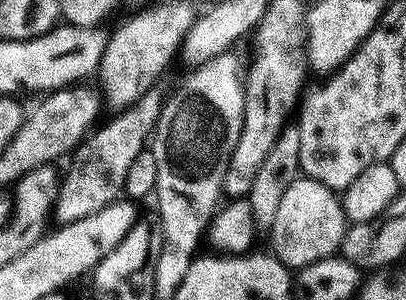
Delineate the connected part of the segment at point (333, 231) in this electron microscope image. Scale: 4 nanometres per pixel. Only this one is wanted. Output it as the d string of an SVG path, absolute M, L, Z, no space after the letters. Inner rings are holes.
M300 176L284 192L274 225L269 227L274 257L288 268L301 268L316 260L333 258L342 249L346 235L346 214L342 211L341 197L316 180Z

